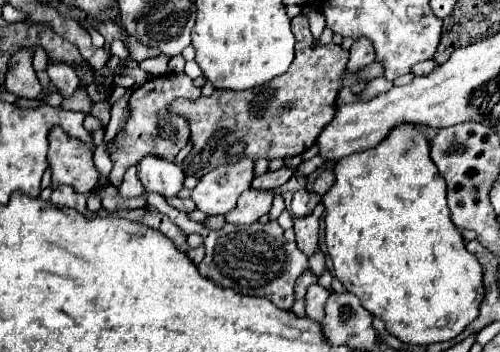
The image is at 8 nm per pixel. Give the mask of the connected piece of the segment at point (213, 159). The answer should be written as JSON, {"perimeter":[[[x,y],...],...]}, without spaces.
{"perimeter":[[[297,16],[291,20],[291,30],[295,36],[295,60],[289,70],[275,80],[243,90],[215,90],[209,98],[201,96],[195,102],[175,99],[168,108],[172,114],[182,116],[189,122],[190,140],[193,150],[183,160],[183,170],[187,176],[201,178],[213,168],[237,162],[245,156],[259,158],[291,158],[303,154],[311,148],[323,130],[323,126],[335,116],[337,90],[351,84],[351,78],[341,78],[347,66],[349,52],[337,44],[319,46],[311,32],[307,16]]]}

